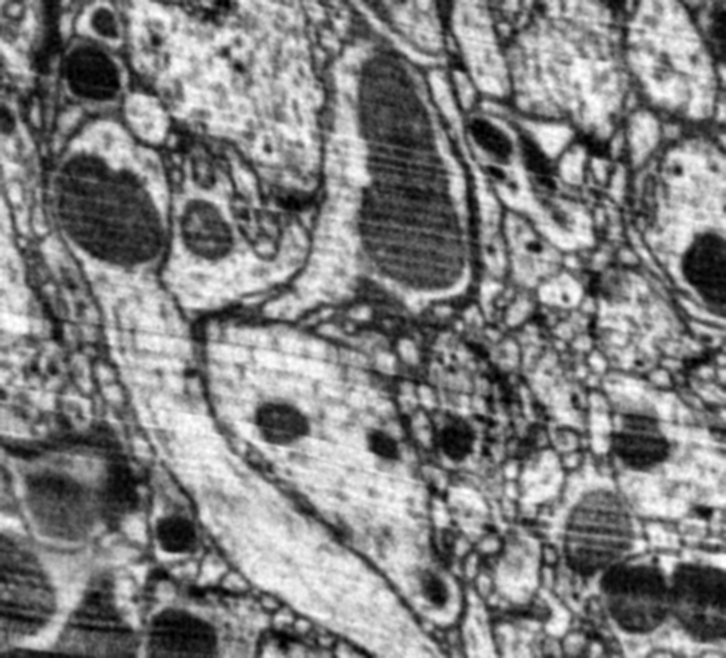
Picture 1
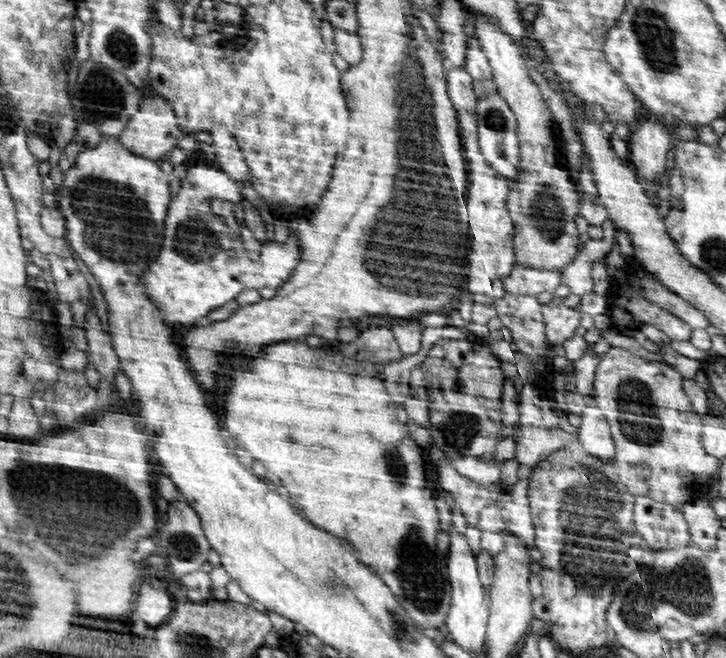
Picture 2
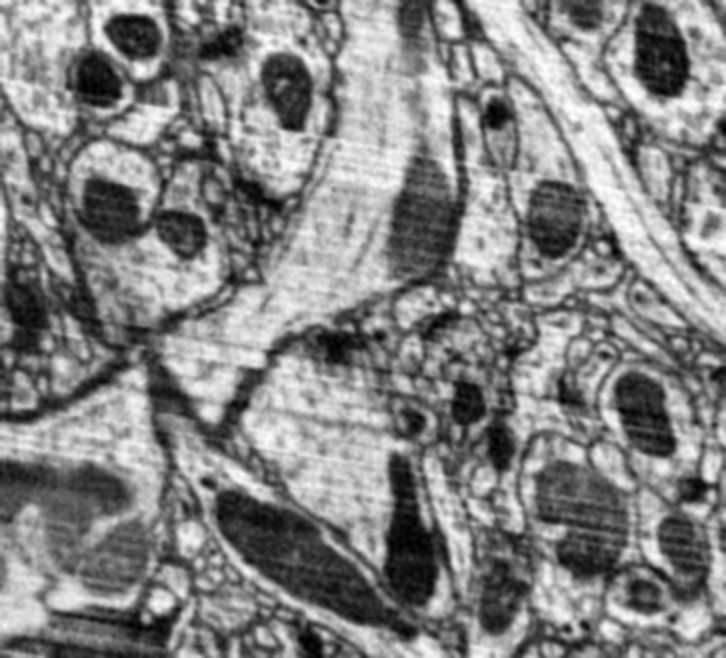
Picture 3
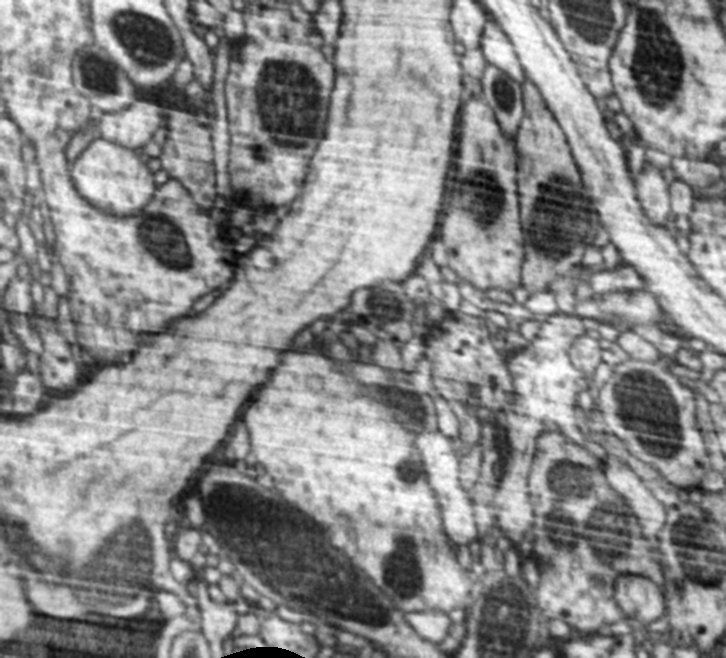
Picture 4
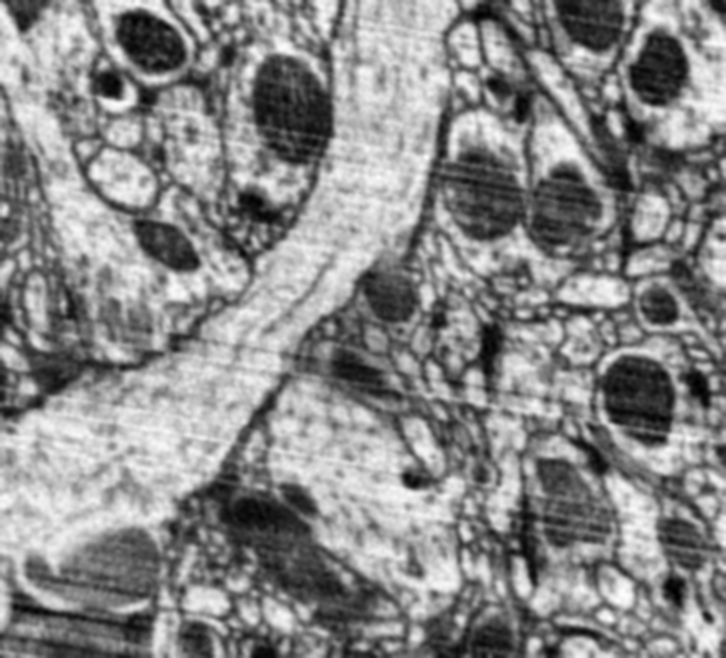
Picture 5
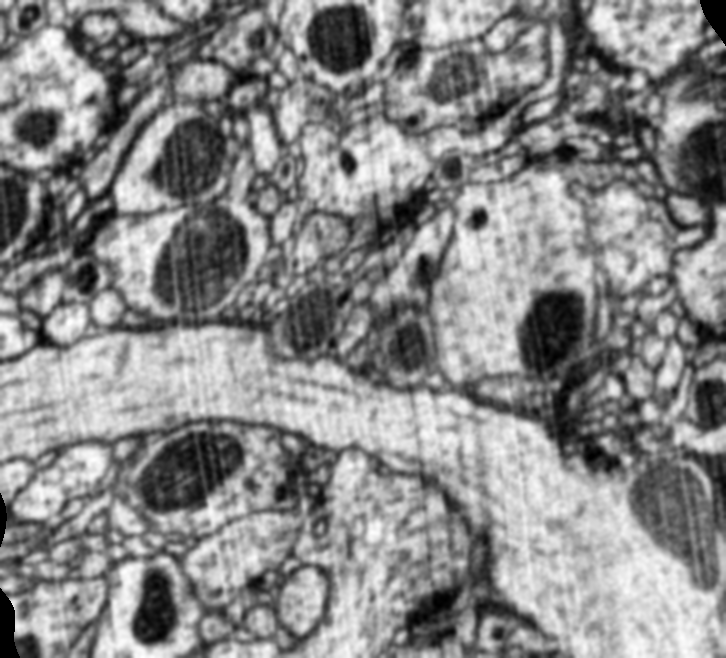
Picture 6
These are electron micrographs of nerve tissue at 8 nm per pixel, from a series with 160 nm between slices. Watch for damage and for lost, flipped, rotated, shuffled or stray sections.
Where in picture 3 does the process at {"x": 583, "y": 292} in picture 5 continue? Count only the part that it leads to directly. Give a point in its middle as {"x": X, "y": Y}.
{"x": 644, "y": 299}

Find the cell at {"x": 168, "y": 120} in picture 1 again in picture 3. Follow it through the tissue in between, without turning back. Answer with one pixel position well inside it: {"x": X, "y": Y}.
{"x": 143, "y": 126}

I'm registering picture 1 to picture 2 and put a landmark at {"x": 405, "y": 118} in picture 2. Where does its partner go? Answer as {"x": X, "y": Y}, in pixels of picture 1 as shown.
{"x": 385, "y": 102}

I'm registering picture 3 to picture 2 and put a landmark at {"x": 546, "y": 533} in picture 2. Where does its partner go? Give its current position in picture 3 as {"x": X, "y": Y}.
{"x": 542, "y": 522}

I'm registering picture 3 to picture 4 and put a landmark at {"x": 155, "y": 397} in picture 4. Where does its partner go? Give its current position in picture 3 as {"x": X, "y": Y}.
{"x": 158, "y": 397}

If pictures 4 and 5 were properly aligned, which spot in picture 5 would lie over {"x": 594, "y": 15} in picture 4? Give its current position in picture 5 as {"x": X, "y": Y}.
{"x": 595, "y": 17}

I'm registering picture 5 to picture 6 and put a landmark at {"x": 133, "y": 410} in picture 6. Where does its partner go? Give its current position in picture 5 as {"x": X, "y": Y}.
{"x": 368, "y": 87}

